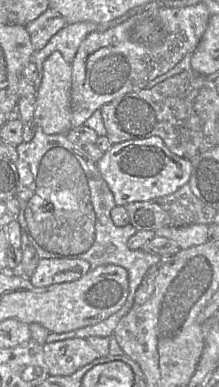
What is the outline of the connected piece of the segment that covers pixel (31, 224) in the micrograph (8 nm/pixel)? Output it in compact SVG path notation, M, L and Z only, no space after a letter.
M37 126L33 139L30 142L22 142L16 147L18 152L16 197L19 200L17 220L36 249L39 258L83 259L89 262L91 269L101 265L114 264L125 268L128 272L129 294L126 302L117 312L95 325L70 332L51 332L47 336L47 343L70 338L112 337L119 321L133 307L136 291L146 272L153 265L160 264L161 257L142 249L129 249L128 240L137 232L137 229L131 223L124 227L118 227L113 223L110 213L116 206L114 195L102 178L96 163L80 145L71 142L65 134L45 134L42 128Z

